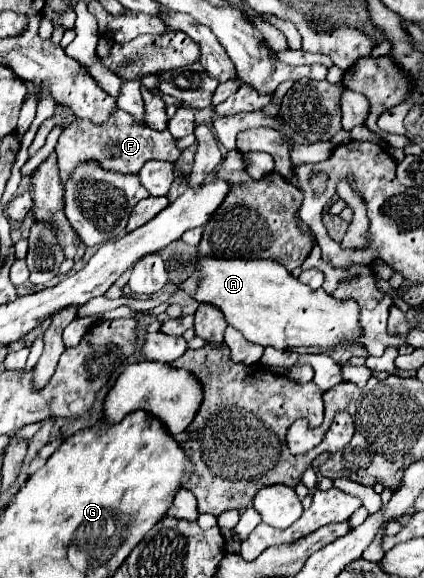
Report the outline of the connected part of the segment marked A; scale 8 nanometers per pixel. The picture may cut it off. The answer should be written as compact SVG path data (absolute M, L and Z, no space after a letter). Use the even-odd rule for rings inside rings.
M197 256L191 260L191 264L199 272L197 290L191 298L199 304L211 304L219 308L227 324L237 328L249 342L279 350L295 346L359 344L361 328L357 302L335 300L323 288L311 292L309 286L293 278L279 262Z

